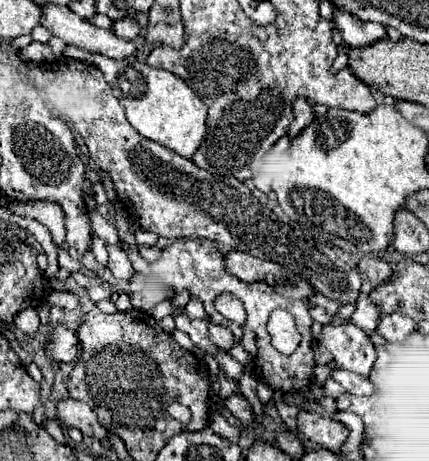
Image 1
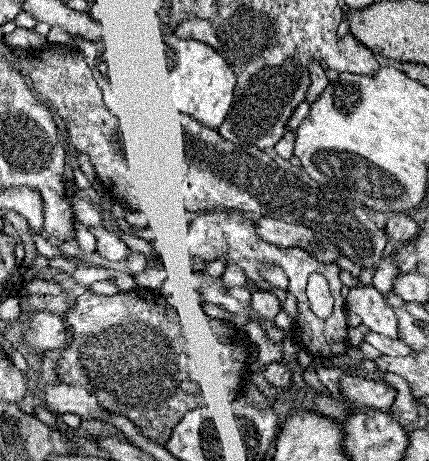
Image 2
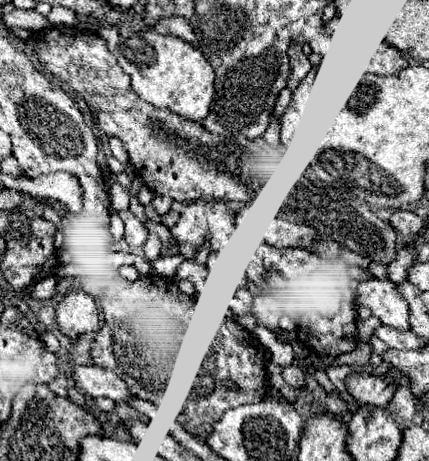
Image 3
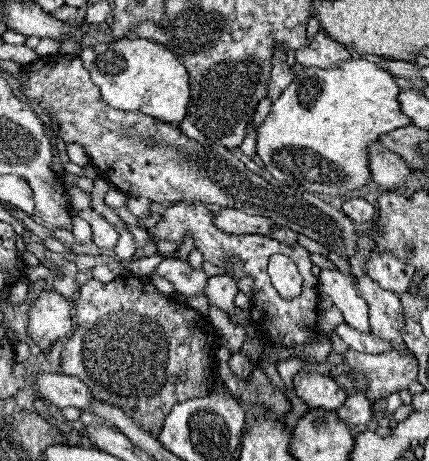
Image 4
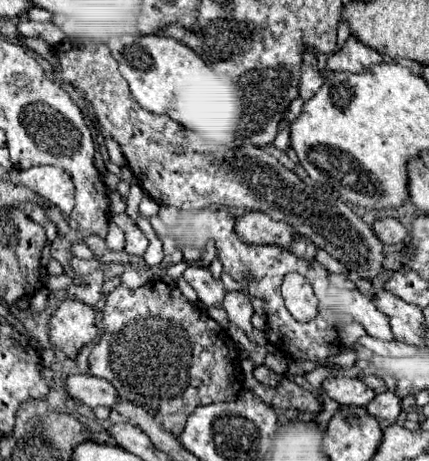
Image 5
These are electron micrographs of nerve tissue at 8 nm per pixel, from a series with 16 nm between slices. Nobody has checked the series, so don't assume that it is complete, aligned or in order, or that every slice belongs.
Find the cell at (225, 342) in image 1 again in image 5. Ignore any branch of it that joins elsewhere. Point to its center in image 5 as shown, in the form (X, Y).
(239, 310)

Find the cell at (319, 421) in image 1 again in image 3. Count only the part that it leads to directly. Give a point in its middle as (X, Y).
(369, 390)

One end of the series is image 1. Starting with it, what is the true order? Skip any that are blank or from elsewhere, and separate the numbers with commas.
1, 2, 3, 4, 5

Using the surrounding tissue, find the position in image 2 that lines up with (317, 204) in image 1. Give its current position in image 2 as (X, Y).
(347, 166)

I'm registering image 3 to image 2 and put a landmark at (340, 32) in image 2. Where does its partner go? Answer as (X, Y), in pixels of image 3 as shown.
(327, 14)

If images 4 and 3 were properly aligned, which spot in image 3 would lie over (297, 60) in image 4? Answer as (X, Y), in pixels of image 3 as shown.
(312, 50)

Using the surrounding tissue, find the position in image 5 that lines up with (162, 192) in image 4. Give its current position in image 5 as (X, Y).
(188, 200)

